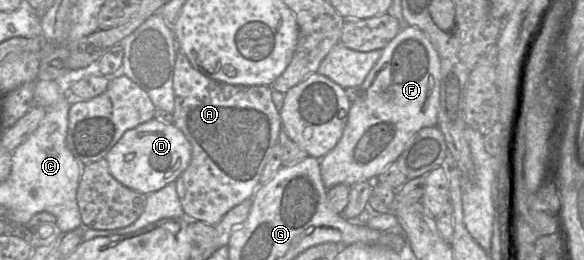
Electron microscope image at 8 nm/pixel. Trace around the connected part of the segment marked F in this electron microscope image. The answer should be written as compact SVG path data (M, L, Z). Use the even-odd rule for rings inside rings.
M413 26L402 27L399 33L381 50L382 54L373 68L366 76L364 82L360 86L360 97L351 104L345 129L342 137L335 148L327 155L320 159L321 177L325 187L329 190L338 184L353 186L354 184L376 180L377 177L394 161L396 161L409 140L423 127L436 126L438 109L439 109L439 93L440 93L440 58L428 37L418 28Z

